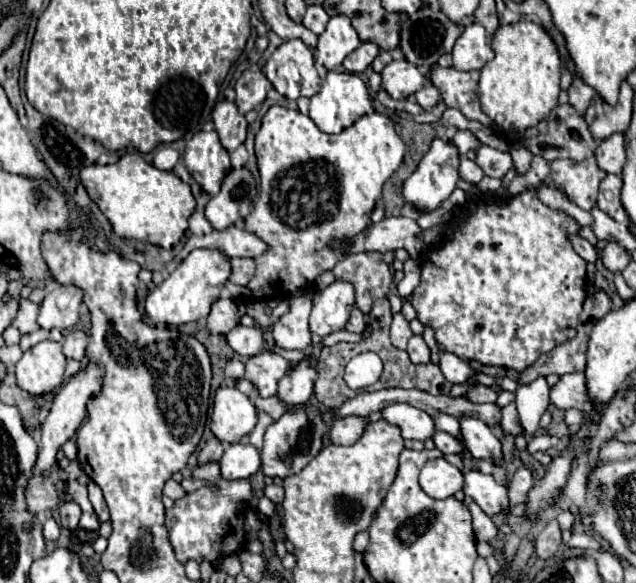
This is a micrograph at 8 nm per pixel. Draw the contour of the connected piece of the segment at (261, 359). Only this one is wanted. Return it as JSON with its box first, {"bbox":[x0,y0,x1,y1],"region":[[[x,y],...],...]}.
{"bbox":[244,350,292,398],"region":[[[262,350],[260,354],[248,358],[248,362],[244,366],[246,366],[244,378],[254,384],[258,396],[268,398],[268,396],[276,394],[276,384],[290,370],[292,362],[284,360],[276,352]]]}

